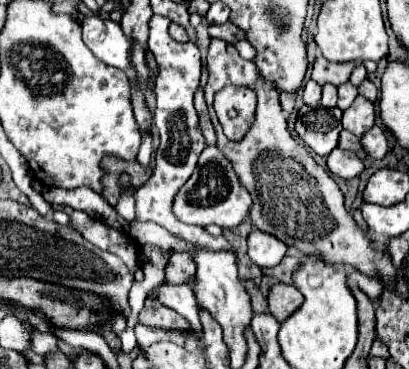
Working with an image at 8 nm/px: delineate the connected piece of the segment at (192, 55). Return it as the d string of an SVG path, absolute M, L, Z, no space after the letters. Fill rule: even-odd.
M152 16L148 22L148 28L150 28L148 48L152 50L160 70L154 86L154 94L156 94L154 126L160 132L160 146L156 150L156 166L150 176L150 182L146 182L146 186L142 186L136 192L136 218L142 222L152 220L164 226L174 236L180 236L208 250L220 250L220 248L232 250L232 246L224 238L212 238L204 228L182 224L172 214L174 194L190 178L198 162L198 156L204 150L204 136L200 132L198 112L194 108L194 92L198 90L198 82L200 82L200 50L192 42L186 42L186 44L174 42L168 36L168 26L170 26L170 20L164 16Z

